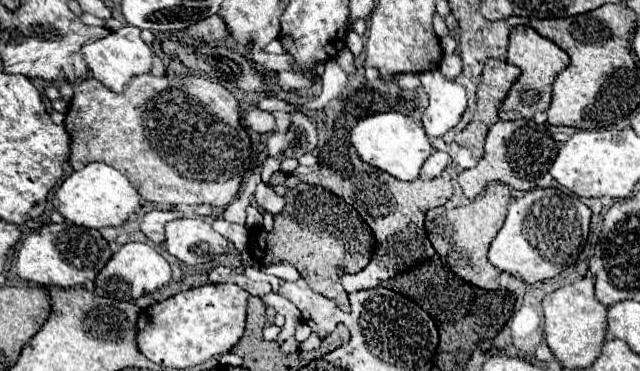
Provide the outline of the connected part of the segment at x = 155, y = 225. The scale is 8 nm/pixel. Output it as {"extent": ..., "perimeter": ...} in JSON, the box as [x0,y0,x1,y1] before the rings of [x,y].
{"extent":[142,208,182,244],"perimeter":[[[172,208],[172,210],[152,210],[144,216],[142,220],[142,232],[156,244],[162,244],[164,242],[164,226],[170,222],[170,220],[176,220],[176,218],[182,218],[182,212]]]}

